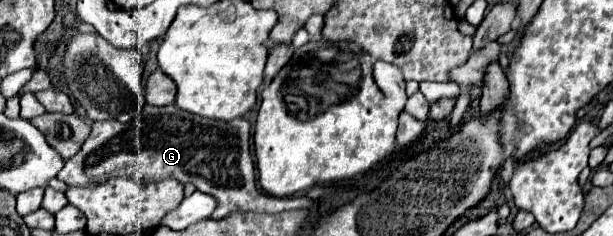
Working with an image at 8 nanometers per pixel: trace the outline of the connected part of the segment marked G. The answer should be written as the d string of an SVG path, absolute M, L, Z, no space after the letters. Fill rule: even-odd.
M176 105L166 107L152 107L150 113L144 113L144 117L136 117L128 123L120 121L94 121L92 133L82 145L82 149L64 163L64 169L58 173L58 179L64 181L70 187L88 187L96 183L104 183L116 177L130 177L138 183L156 183L166 177L178 179L180 183L194 183L196 189L202 193L208 193L216 197L218 207L212 219L226 217L234 211L254 211L254 213L278 213L286 209L310 209L314 205L314 199L306 195L290 197L290 199L278 199L270 197L256 185L256 169L250 155L250 121L244 117L232 119L232 121L220 121L220 119L206 119L188 111L178 109Z

